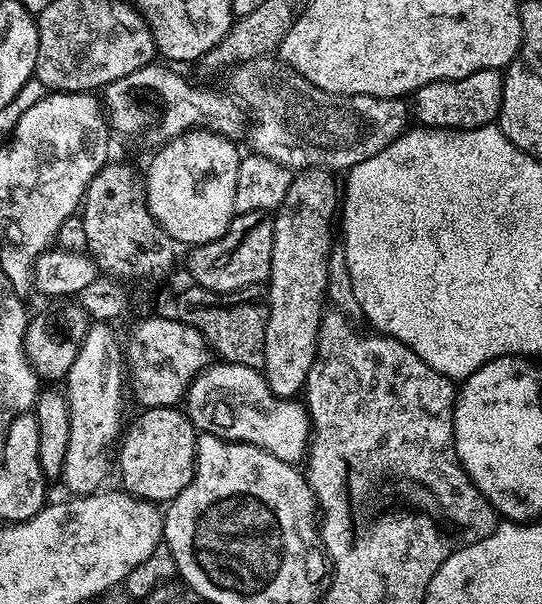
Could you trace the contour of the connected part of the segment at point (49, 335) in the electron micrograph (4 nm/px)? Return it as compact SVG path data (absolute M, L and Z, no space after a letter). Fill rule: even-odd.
M71 297L53 300L37 317L35 314L29 320L24 332L24 353L41 382L60 383L67 378L70 367L74 367L74 359L78 359L78 351L82 351L89 324L83 300Z

